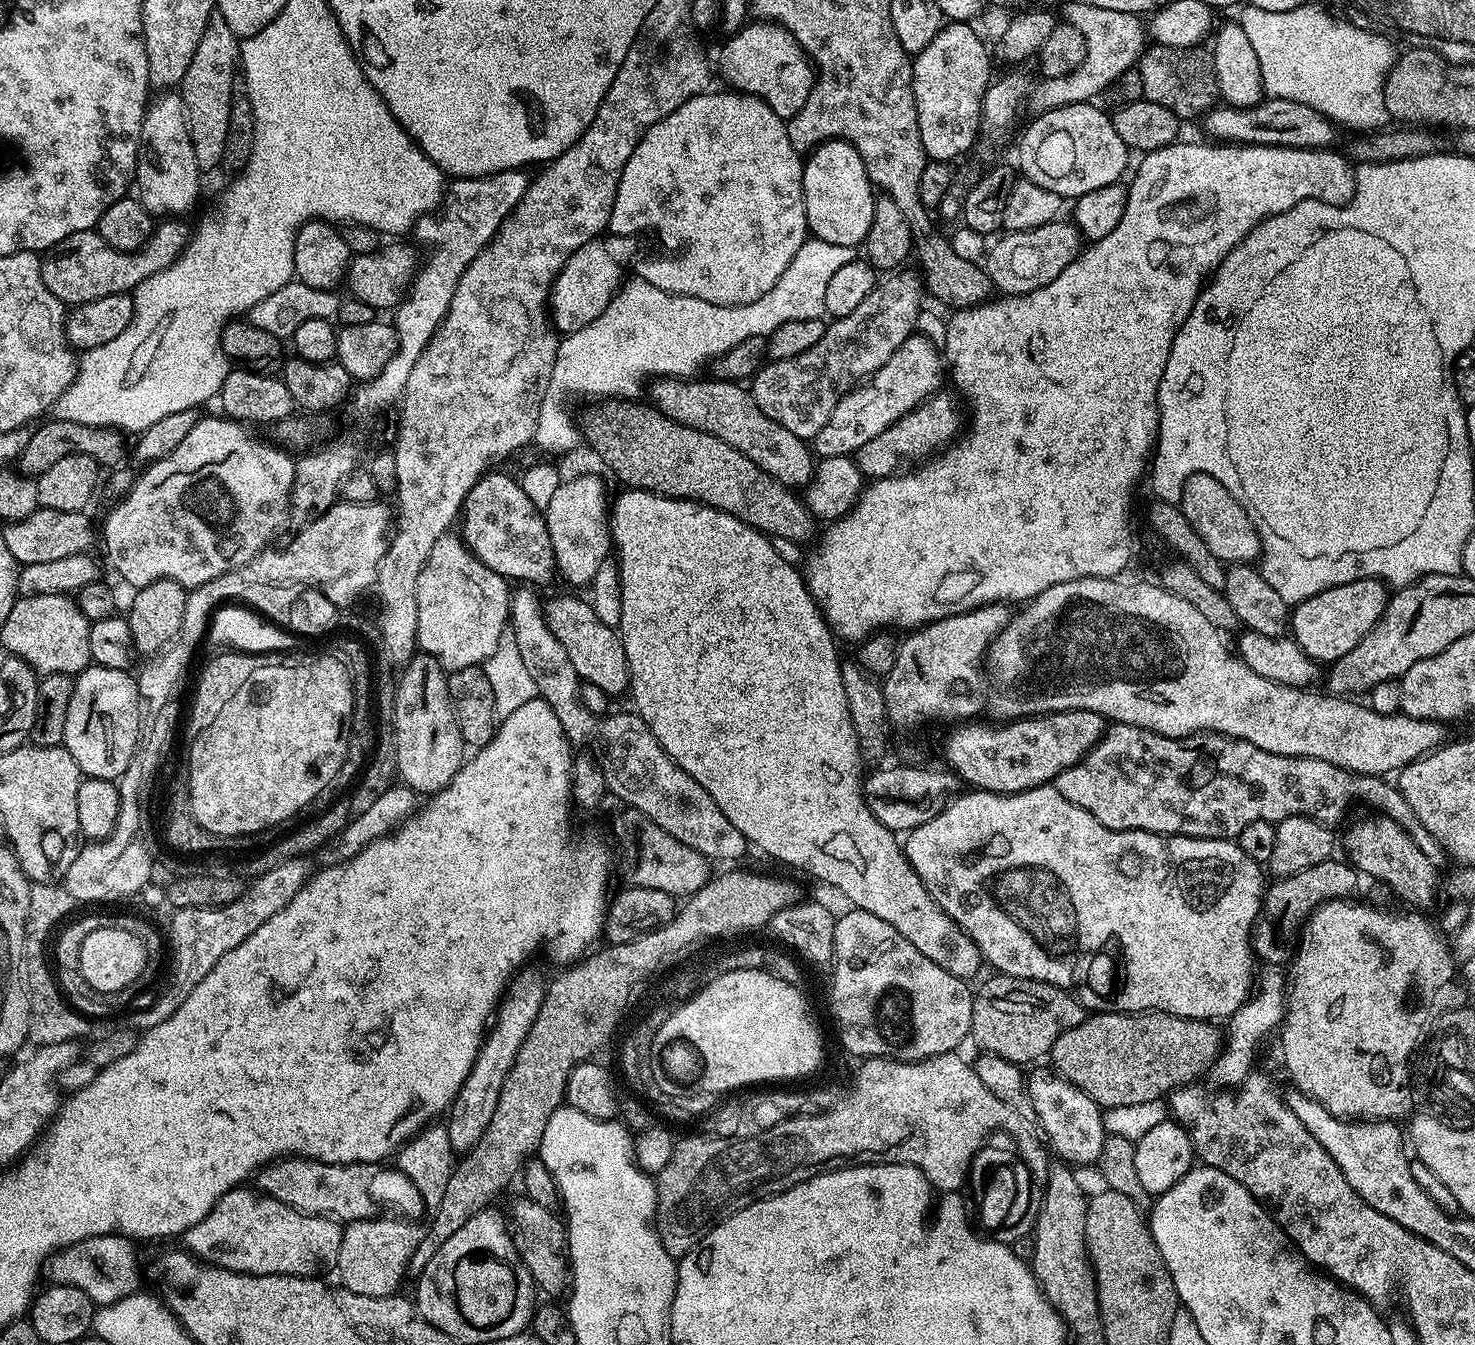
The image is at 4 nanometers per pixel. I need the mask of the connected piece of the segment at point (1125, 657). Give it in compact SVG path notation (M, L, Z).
M1087 576L1081 580L1071 580L1062 582L1058 586L1050 586L1050 590L1027 601L1023 608L1025 609L1018 616L1013 615L1009 619L1007 627L996 636L990 645L990 664L993 664L996 670L996 680L1000 683L1002 691L1012 692L1000 700L1001 706L1009 712L1007 715L1012 718L1038 716L1046 712L1065 712L1066 710L1094 710L1099 716L1104 717L1105 721L1133 724L1163 736L1189 736L1191 732L1221 732L1222 735L1232 736L1235 740L1248 740L1254 746L1270 754L1314 758L1322 762L1330 762L1334 766L1360 776L1384 776L1392 771L1395 773L1405 764L1413 764L1415 760L1441 747L1445 739L1443 738L1444 732L1440 729L1443 727L1435 721L1415 720L1403 714L1383 716L1352 698L1339 698L1325 694L1323 691L1320 693L1312 692L1316 690L1292 688L1288 684L1276 684L1272 680L1262 678L1262 674L1254 674L1254 670L1250 670L1250 666L1246 666L1246 662L1241 660L1233 649L1232 652L1228 649L1228 644L1224 641L1225 633L1221 629L1210 626L1207 618L1199 610L1194 610L1190 602L1182 602L1182 598L1170 594L1156 582L1127 584L1124 578Z

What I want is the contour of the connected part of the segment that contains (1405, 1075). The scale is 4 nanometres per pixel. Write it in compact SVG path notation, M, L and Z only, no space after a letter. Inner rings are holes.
M1341 898L1338 900L1330 900L1327 904L1321 904L1319 908L1316 909L1315 912L1312 913L1311 916L1308 917L1307 920L1304 921L1299 933L1298 933L1298 943L1295 945L1296 953L1292 956L1292 965L1287 965L1286 968L1286 1003L1284 1005L1284 1017L1283 1023L1280 1024L1278 1028L1278 1035L1280 1034L1280 1052L1284 1055L1284 1068L1288 1071L1288 1076L1290 1079L1296 1083L1296 1092L1303 1094L1308 1097L1310 1100L1317 1100L1318 1103L1321 1104L1324 1109L1326 1109L1330 1114L1334 1114L1340 1120L1347 1120L1349 1122L1400 1122L1413 1111L1414 1108L1414 1096L1411 1091L1408 1092L1404 1089L1404 1083L1409 1083L1410 1080L1410 1064L1408 1068L1408 1059L1412 1056L1412 1051L1416 1048L1416 1043L1421 1040L1425 1035L1424 1027L1428 1024L1428 1015L1432 1012L1432 1003L1436 1000L1436 995L1439 994L1440 991L1443 990L1444 987L1447 986L1448 983L1452 980L1452 975L1457 975L1458 972L1458 964L1455 964L1452 961L1452 956L1454 957L1453 949L1450 947L1449 941L1448 944L1444 939L1446 939L1445 933L1441 931L1439 927L1435 923L1432 924L1430 921L1424 917L1425 913L1420 910L1404 910L1408 912L1391 912L1390 909L1384 908L1375 908L1372 904L1355 904L1355 899L1352 898Z

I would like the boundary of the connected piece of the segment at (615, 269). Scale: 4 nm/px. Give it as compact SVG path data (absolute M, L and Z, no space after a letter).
M600 242L579 248L564 263L562 270L556 275L556 281L552 284L552 291L548 294L546 311L553 329L557 333L567 334L590 326L590 322L594 322L594 318L598 318L598 314L606 310L621 283L619 266L612 261L611 254L600 245Z

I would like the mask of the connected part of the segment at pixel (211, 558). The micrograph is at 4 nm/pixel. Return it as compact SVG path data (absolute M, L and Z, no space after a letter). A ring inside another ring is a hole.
M223 415L208 416L197 419L194 430L182 438L182 443L178 445L178 450L158 462L147 465L144 472L135 477L132 489L119 501L120 504L104 520L104 532L102 528L102 540L104 536L104 548L108 551L108 560L112 563L112 568L128 584L133 584L133 589L144 588L150 583L159 580L170 579L180 583L183 588L191 590L198 588L212 579L234 571L236 568L244 567L257 555L265 551L271 545L271 540L283 530L288 524L288 508L294 496L296 460L288 452L283 452L276 444L271 444L268 440L263 440L260 436L255 436L251 432L251 427L245 426L235 418L225 418Z

